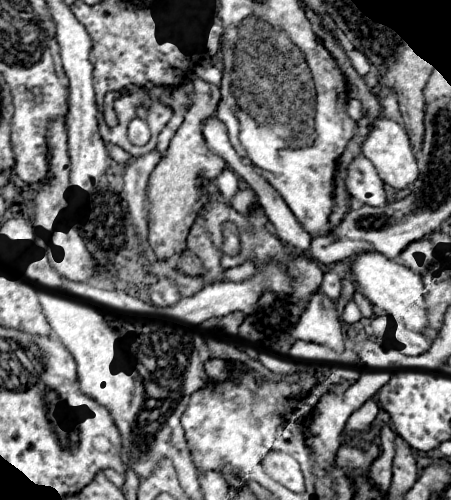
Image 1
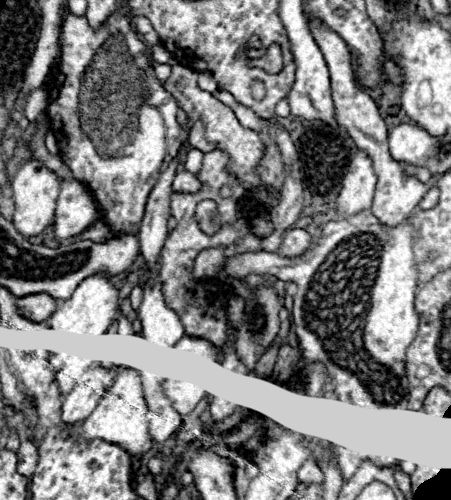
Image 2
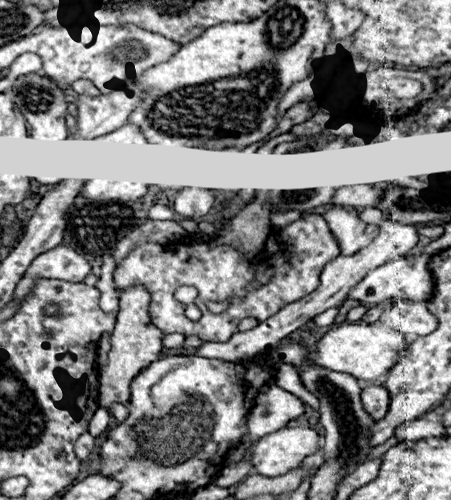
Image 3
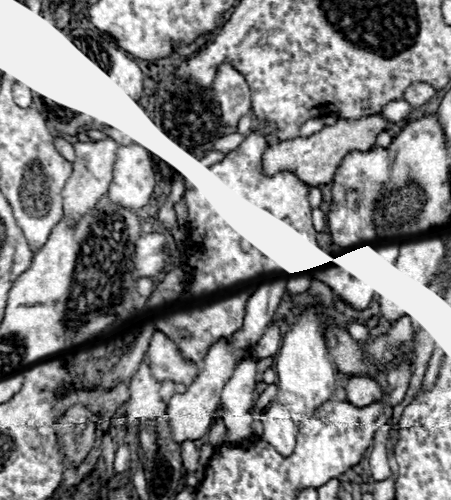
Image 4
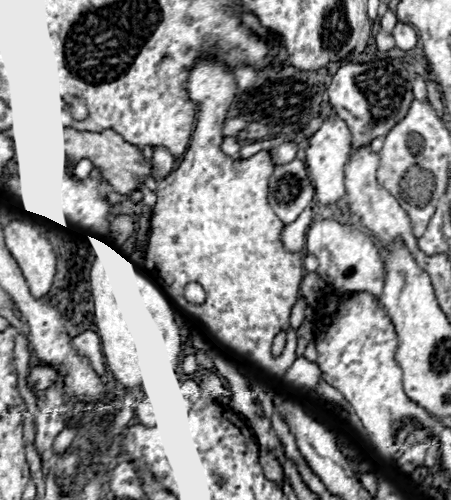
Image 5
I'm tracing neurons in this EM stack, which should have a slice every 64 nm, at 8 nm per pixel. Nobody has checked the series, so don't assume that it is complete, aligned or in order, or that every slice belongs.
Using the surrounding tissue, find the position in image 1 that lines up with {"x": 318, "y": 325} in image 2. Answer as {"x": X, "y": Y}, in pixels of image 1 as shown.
{"x": 180, "y": 349}

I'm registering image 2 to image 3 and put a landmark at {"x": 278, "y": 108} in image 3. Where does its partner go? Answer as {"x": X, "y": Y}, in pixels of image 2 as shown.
{"x": 314, "y": 345}

